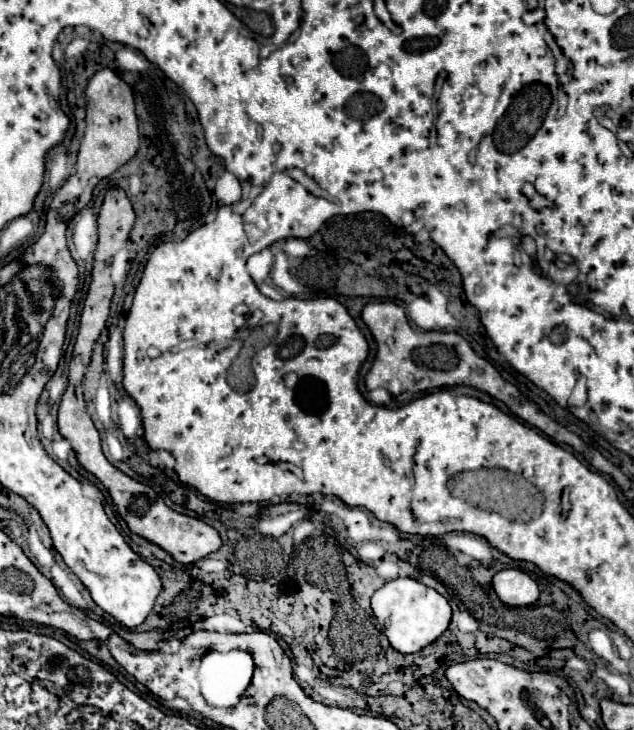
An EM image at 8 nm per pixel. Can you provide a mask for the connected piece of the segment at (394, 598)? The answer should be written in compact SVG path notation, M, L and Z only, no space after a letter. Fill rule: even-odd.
M413 578L389 580L373 594L371 608L375 618L383 626L383 632L389 638L391 646L401 654L411 654L429 646L447 630L451 622L451 606L447 598Z

